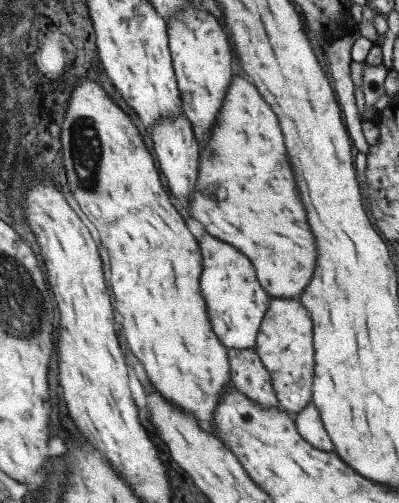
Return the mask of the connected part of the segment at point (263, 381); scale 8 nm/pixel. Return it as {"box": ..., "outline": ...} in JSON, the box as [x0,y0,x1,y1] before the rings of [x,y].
{"box":[226,348,284,408],"outline":[[[252,348],[226,349],[229,364],[229,380],[246,398],[261,407],[284,408],[276,400],[268,371]]]}

